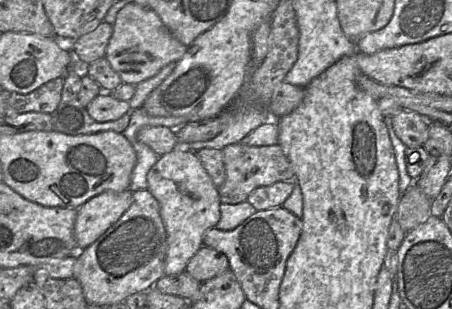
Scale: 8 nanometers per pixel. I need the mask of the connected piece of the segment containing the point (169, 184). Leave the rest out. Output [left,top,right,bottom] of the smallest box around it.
[147,145,220,275]

